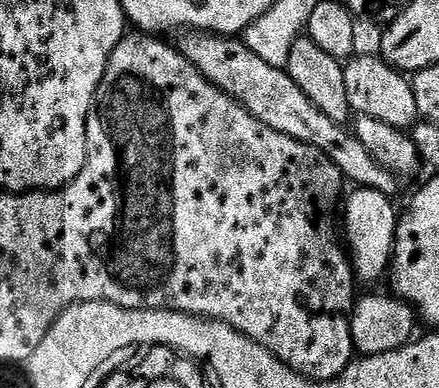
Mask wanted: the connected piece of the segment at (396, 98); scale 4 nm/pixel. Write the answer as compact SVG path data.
M356 54L343 64L345 91L349 93L349 106L352 113L377 118L393 126L411 130L420 119L414 97L412 81L397 68L386 64L378 55Z

